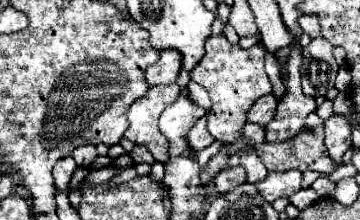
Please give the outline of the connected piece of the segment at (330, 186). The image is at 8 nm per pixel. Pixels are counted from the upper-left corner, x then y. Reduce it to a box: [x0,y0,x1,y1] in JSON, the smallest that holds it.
[312,177,336,197]

